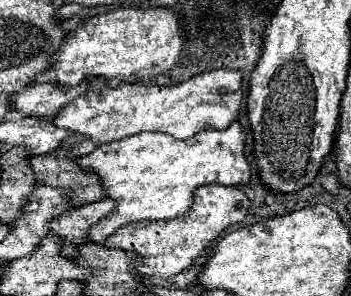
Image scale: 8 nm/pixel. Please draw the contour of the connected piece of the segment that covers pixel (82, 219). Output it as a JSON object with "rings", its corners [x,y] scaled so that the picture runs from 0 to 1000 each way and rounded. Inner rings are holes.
{"rings":[[[299,669],[282,682],[259,682],[225,703],[208,703],[191,723],[174,723],[168,736],[151,736],[140,750],[140,777],[174,811],[174,865],[208,872],[219,858],[225,824],[248,818],[248,784],[276,743],[288,743],[299,723],[322,709],[328,682]]]}

